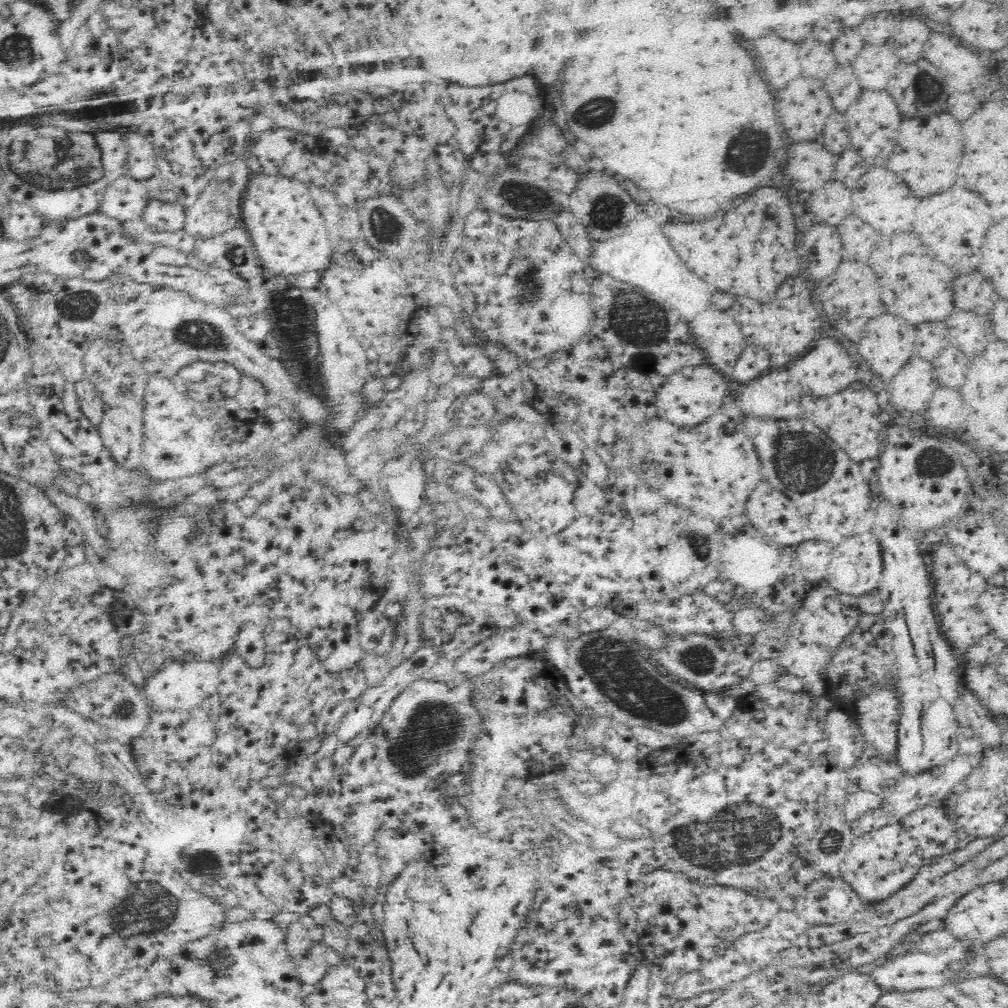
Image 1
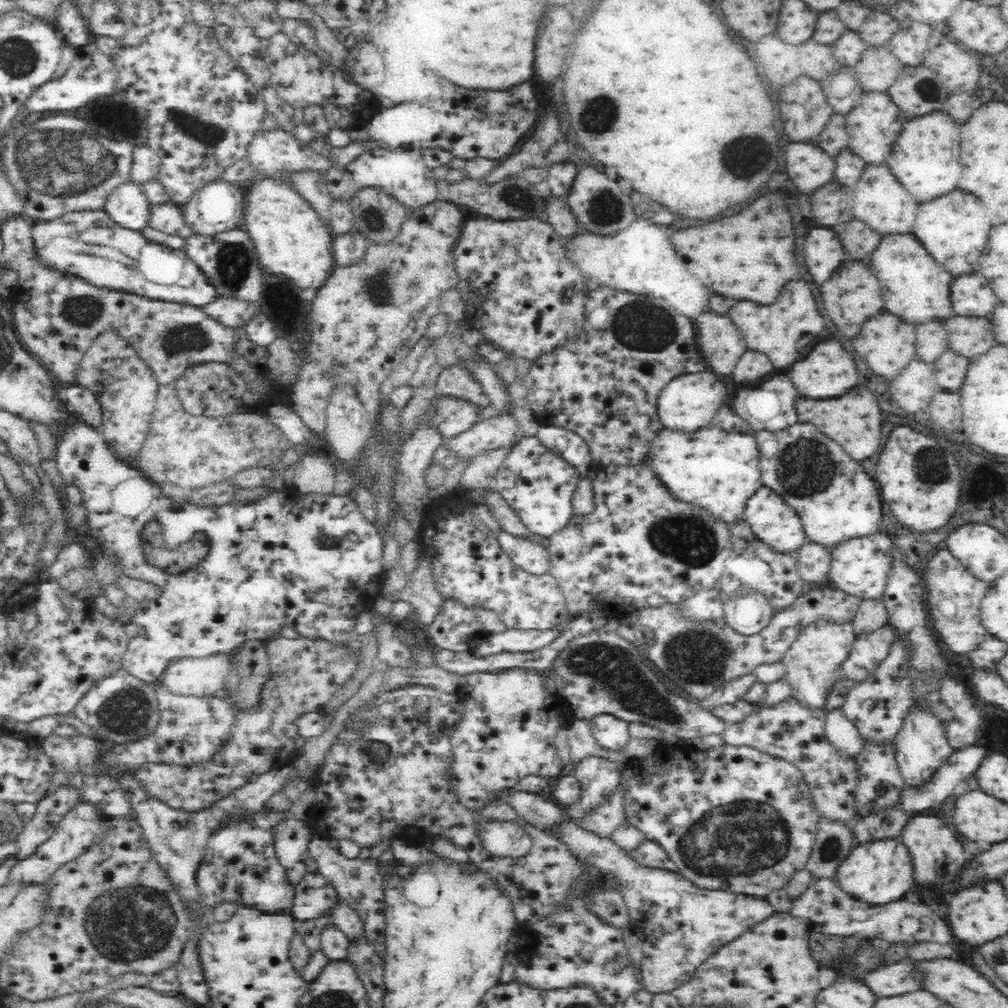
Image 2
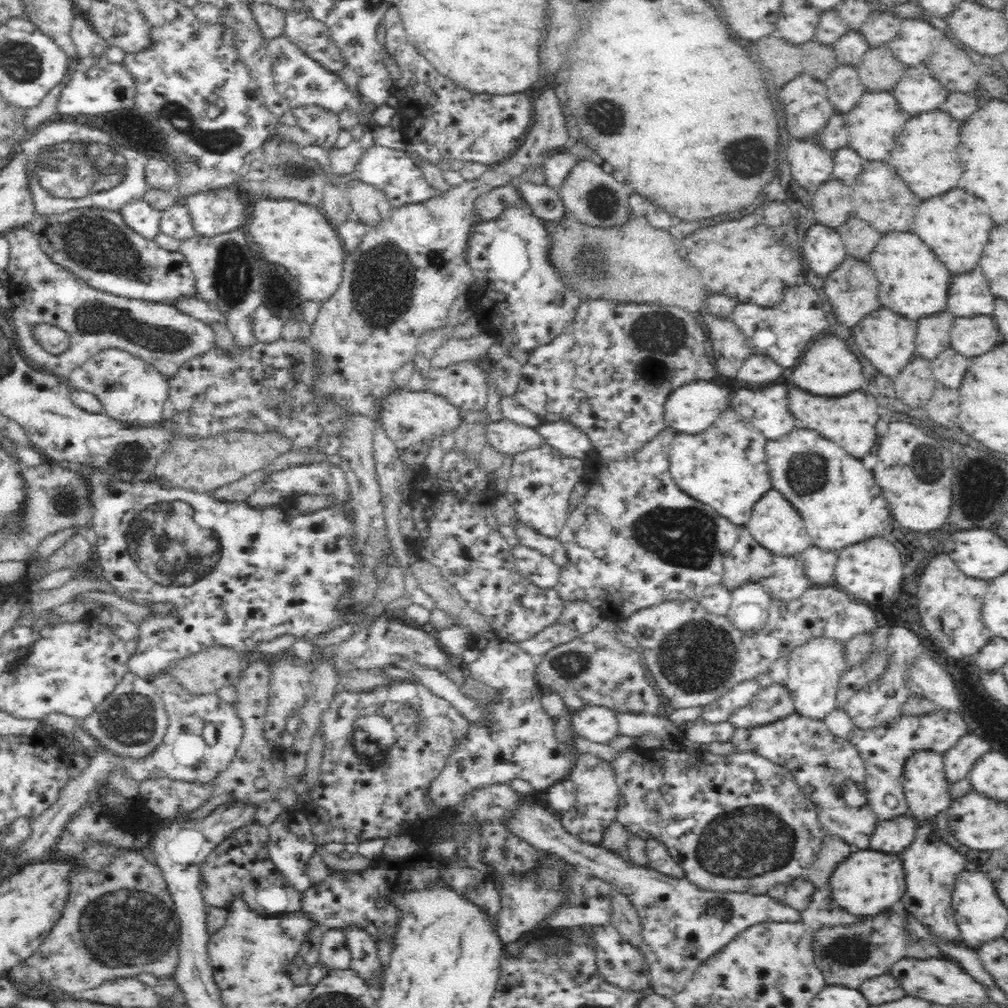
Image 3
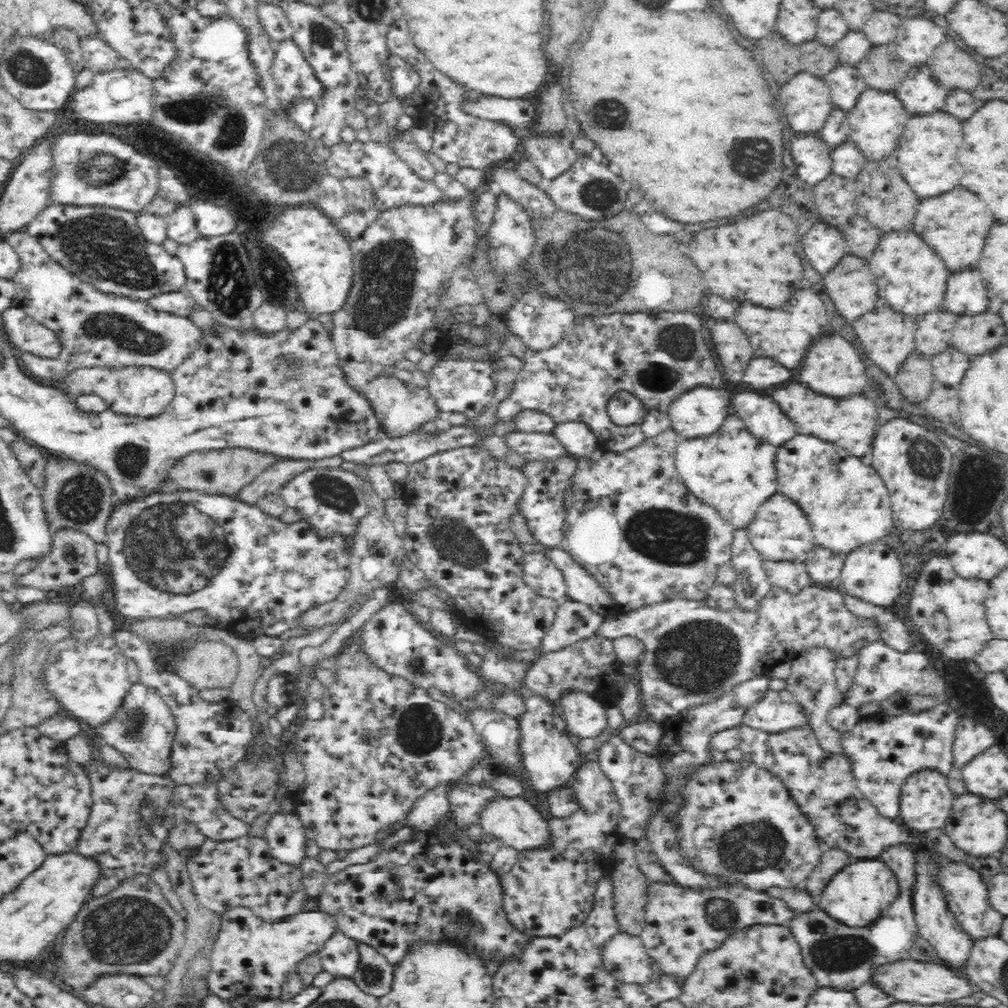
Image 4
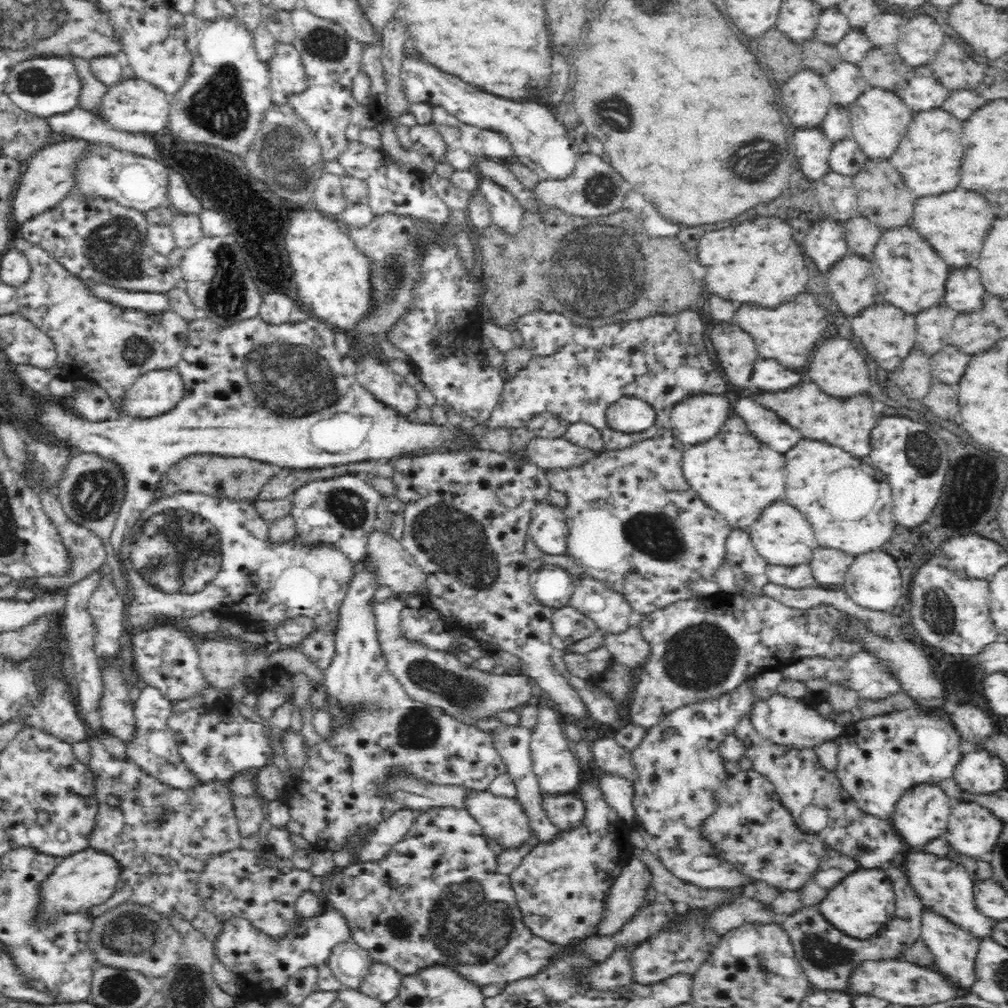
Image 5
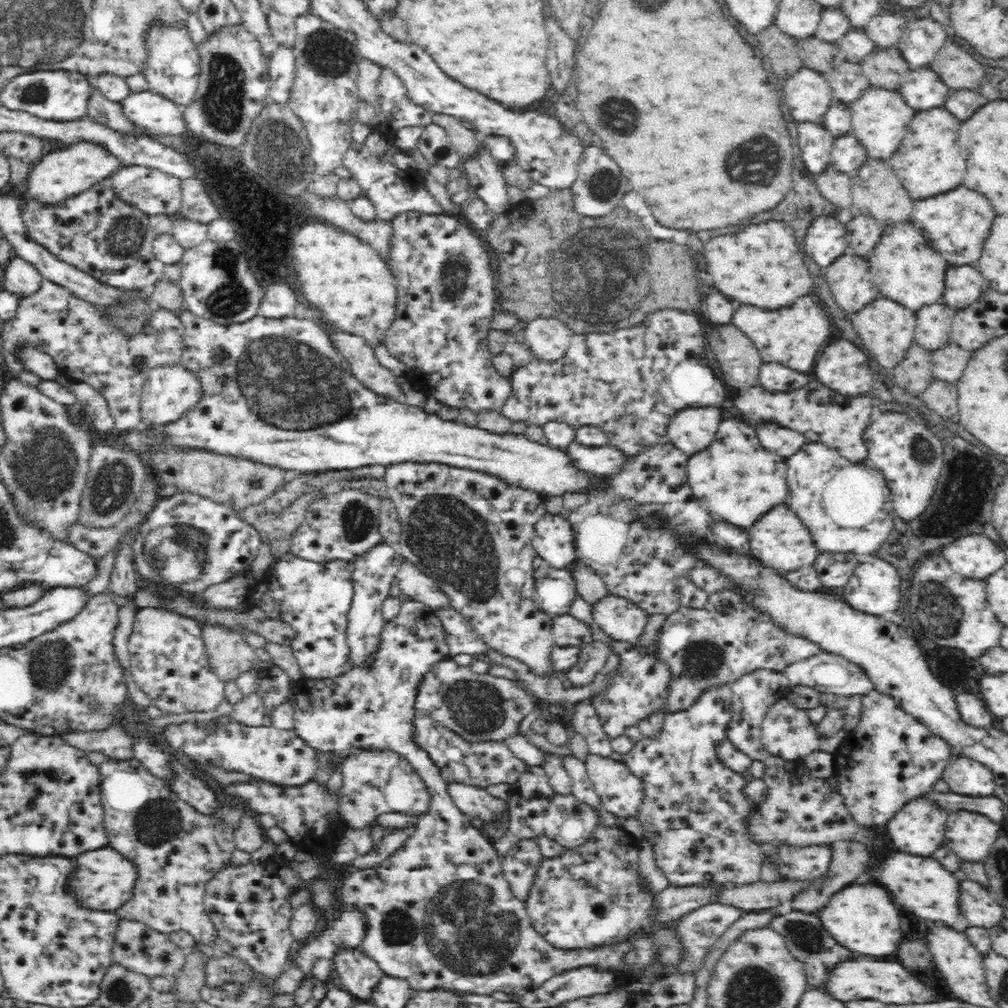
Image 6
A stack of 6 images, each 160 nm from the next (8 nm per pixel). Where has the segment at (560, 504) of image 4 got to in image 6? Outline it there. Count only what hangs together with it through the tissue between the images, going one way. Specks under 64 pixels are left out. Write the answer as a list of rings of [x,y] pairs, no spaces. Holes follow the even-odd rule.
[[[545,512],[533,527],[533,547],[548,565],[566,569],[576,562],[573,530],[561,513]]]

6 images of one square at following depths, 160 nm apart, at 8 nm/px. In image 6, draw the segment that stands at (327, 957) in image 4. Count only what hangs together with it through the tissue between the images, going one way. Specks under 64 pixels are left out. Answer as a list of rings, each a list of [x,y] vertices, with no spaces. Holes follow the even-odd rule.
[[[360,948],[340,949],[331,962],[341,988],[356,999],[370,1000],[371,988],[384,976],[379,965]]]

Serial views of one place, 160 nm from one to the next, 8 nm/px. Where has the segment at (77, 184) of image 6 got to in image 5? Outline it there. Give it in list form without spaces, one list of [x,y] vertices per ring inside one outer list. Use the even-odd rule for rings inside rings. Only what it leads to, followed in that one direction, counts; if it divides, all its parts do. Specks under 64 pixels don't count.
[[[64,140],[50,146],[44,146],[33,152],[32,156],[23,163],[21,176],[18,180],[16,192],[11,198],[12,218],[19,225],[28,222],[36,214],[40,214],[53,206],[56,206],[63,198],[66,198],[73,185],[73,164],[79,152],[85,147],[85,141]]]

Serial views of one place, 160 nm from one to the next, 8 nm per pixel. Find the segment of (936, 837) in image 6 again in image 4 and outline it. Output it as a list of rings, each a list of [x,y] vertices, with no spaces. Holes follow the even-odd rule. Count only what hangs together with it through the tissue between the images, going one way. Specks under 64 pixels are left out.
[[[918,769],[905,781],[900,796],[900,816],[906,828],[914,833],[914,830],[930,830],[930,828],[942,828],[948,814],[952,812],[955,798],[954,791],[948,785],[948,777],[938,769]]]

